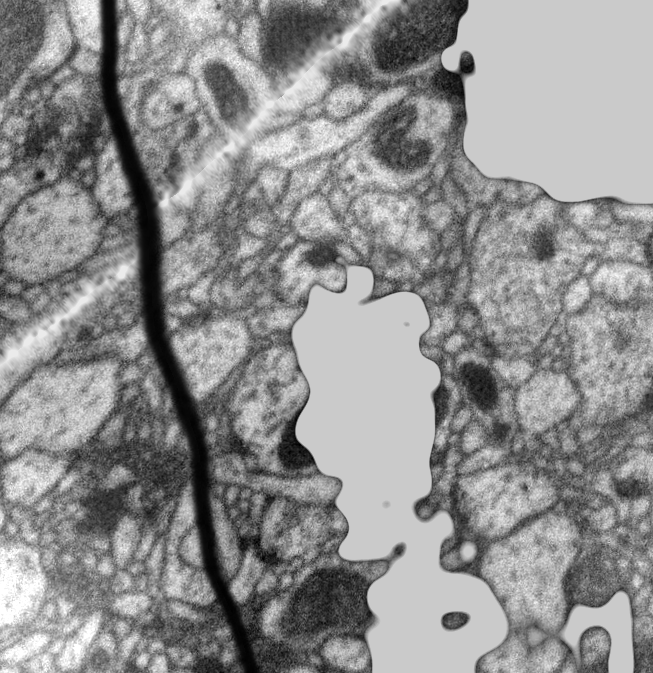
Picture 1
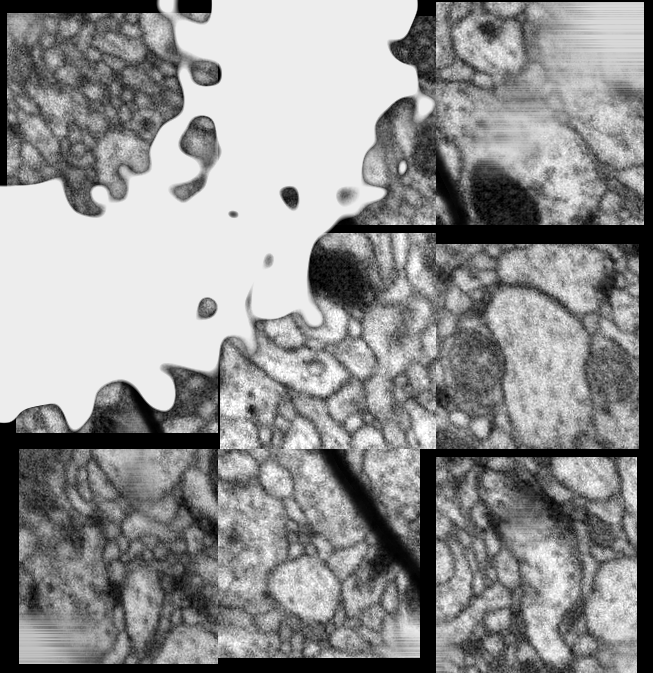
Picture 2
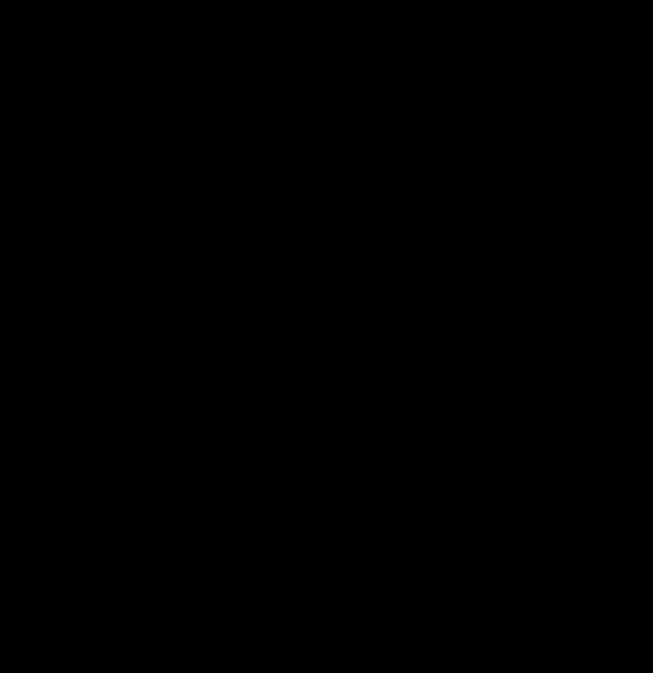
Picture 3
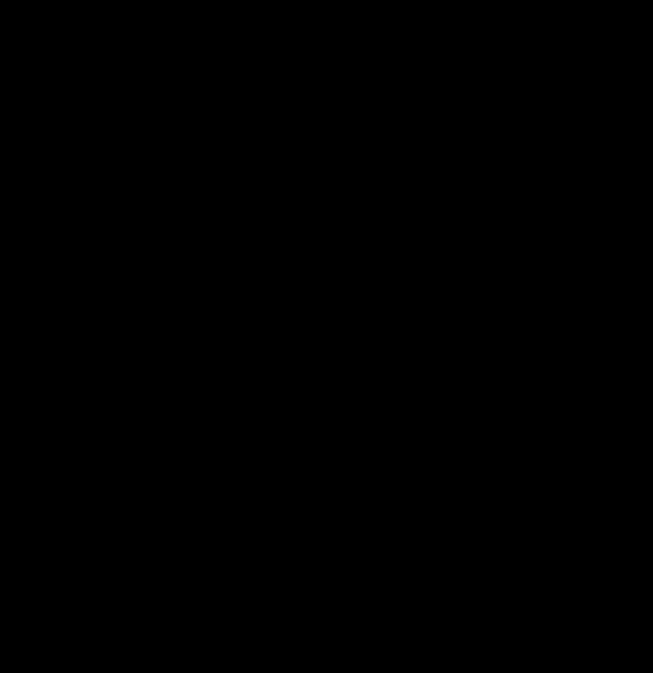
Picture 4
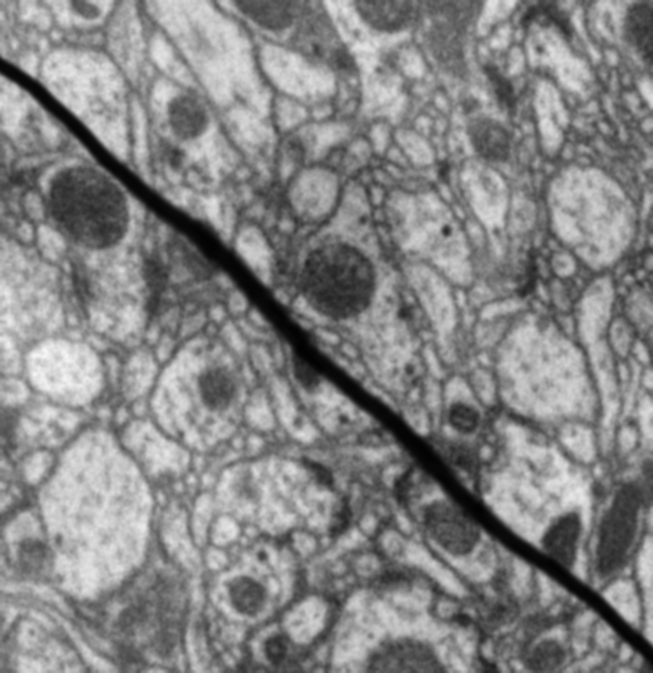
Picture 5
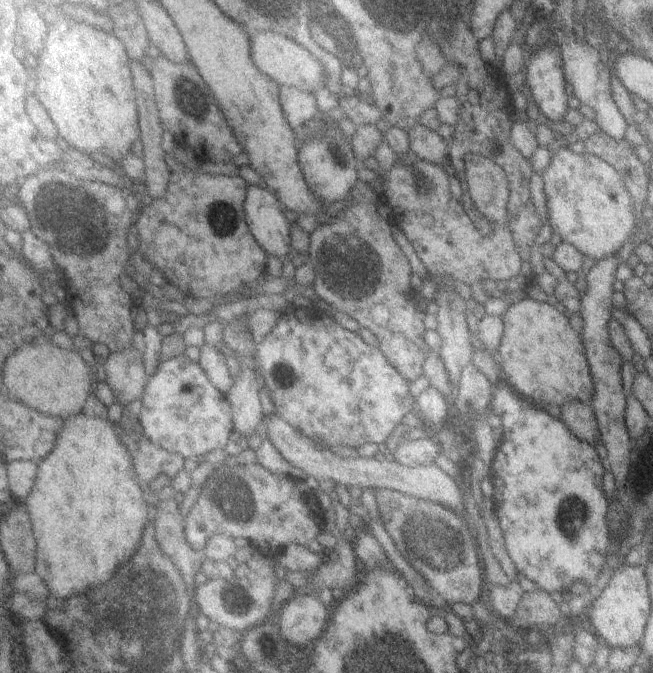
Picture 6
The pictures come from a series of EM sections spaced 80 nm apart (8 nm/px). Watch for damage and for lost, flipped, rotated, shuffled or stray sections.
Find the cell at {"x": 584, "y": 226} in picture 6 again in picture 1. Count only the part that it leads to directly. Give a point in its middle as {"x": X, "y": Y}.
{"x": 53, "y": 228}

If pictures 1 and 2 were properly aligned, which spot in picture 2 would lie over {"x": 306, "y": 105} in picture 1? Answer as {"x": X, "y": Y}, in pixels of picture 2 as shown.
{"x": 315, "y": 335}

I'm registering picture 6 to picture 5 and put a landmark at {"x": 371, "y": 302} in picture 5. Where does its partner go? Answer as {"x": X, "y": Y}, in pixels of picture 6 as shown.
{"x": 383, "y": 288}

